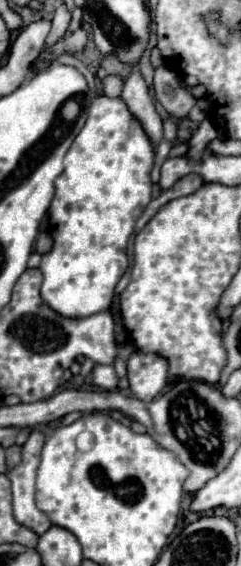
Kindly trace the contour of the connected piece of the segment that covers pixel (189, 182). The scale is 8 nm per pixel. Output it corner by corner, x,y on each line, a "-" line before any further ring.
187,175
185,179
179,179
171,189
167,189
167,191
163,191
157,199
153,199
149,205
147,205
147,209
143,211
143,215
139,217
139,221
137,221
137,227
135,227
135,233
139,233
145,225
147,225
147,221
165,205
165,203
169,203
169,201
173,201
173,199
177,199
177,197
185,197
185,195
191,195
191,193
195,193
199,187
203,185
203,179
199,177
199,175

